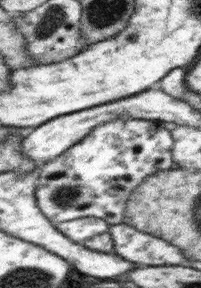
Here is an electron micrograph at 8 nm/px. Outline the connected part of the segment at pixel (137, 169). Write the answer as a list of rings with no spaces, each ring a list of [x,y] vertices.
[[[112,119],[98,127],[94,127],[84,139],[74,143],[73,147],[58,155],[54,160],[40,165],[40,178],[35,192],[43,215],[53,225],[73,221],[79,218],[97,218],[103,220],[109,227],[125,221],[127,202],[131,195],[146,179],[157,172],[170,170],[174,165],[173,137],[170,131],[164,129],[162,122],[152,119]]]

